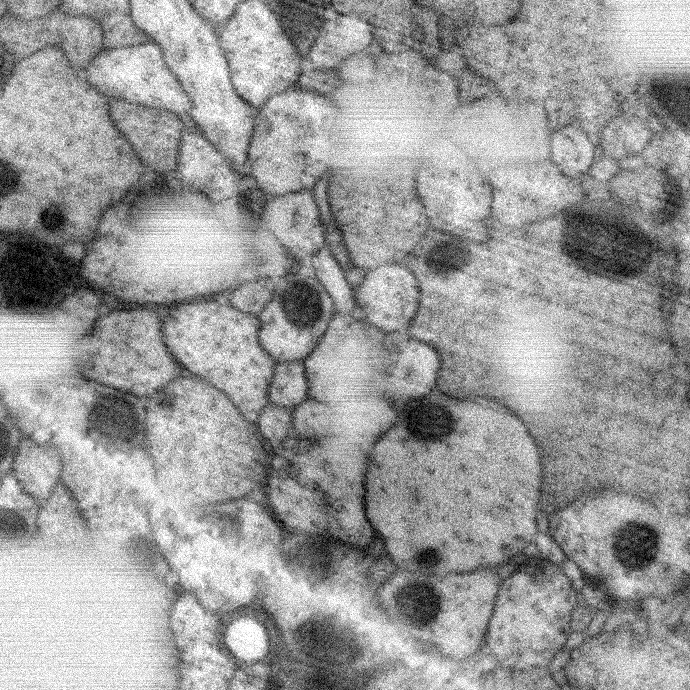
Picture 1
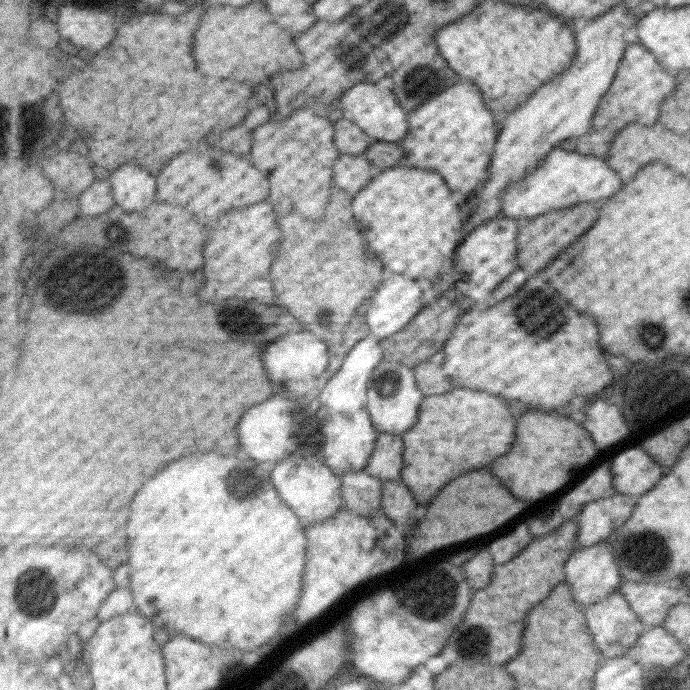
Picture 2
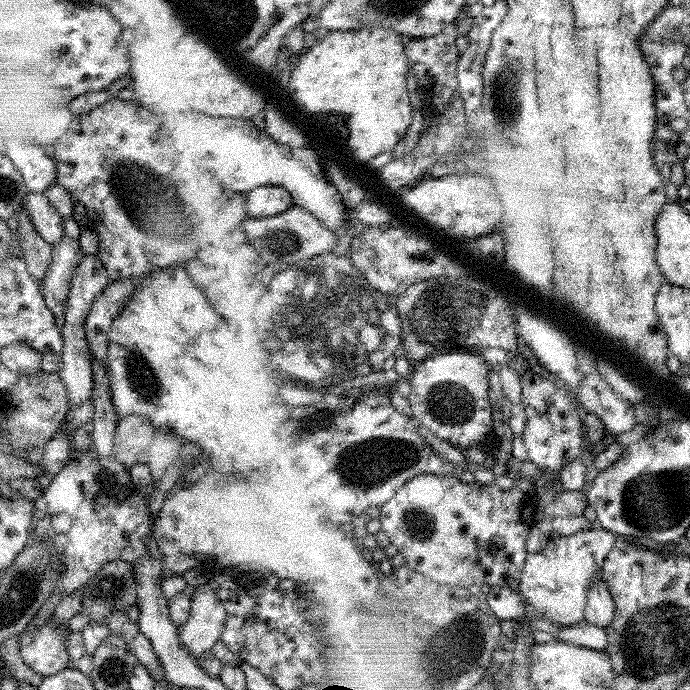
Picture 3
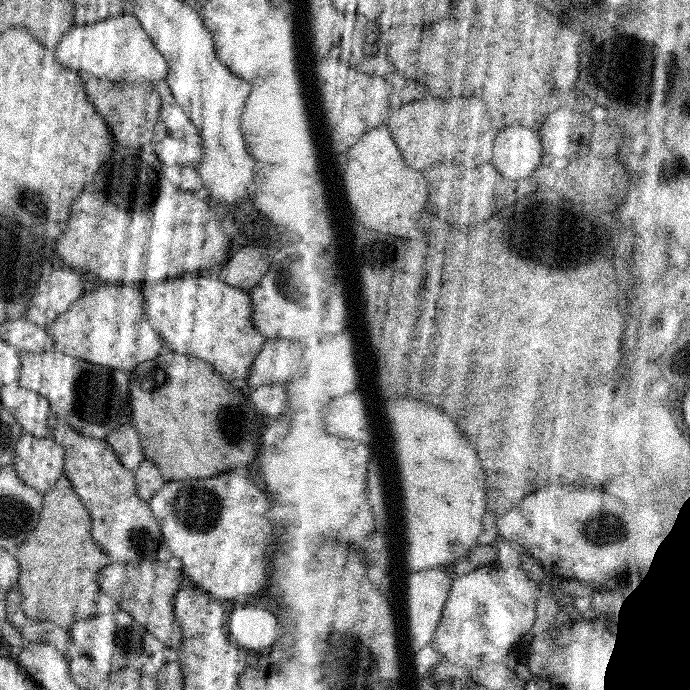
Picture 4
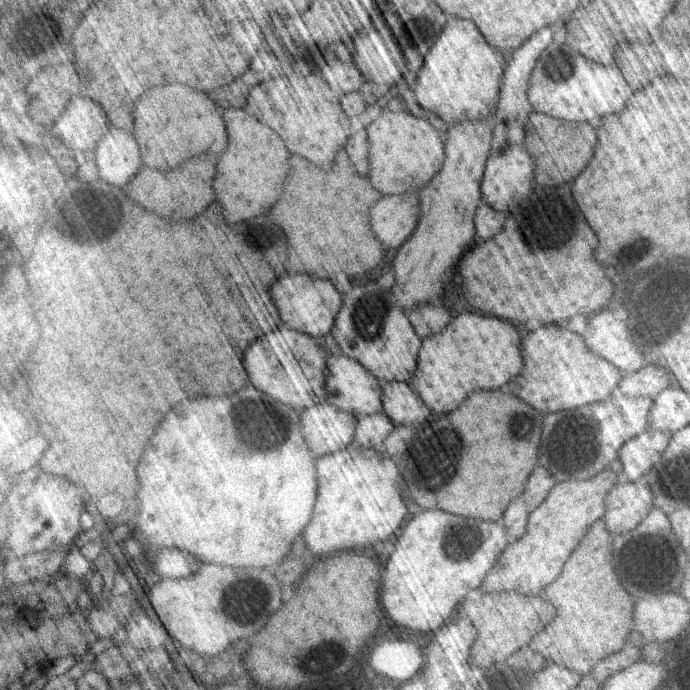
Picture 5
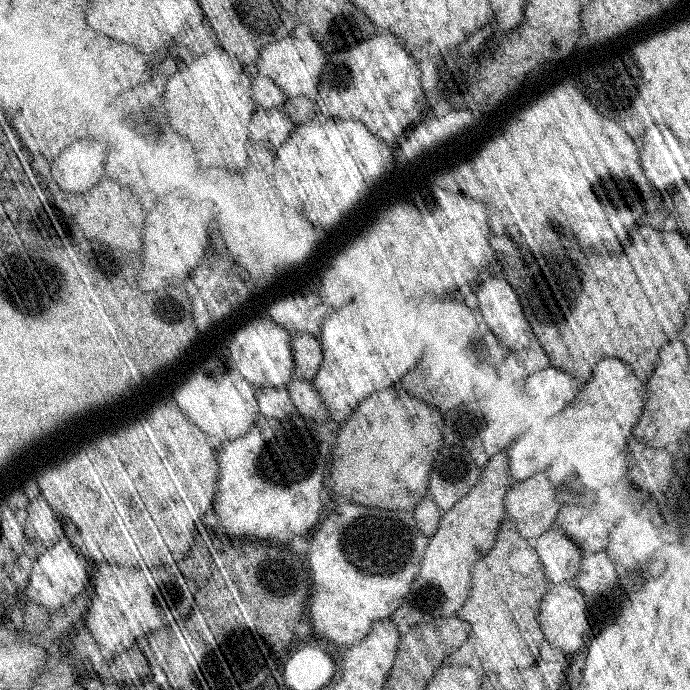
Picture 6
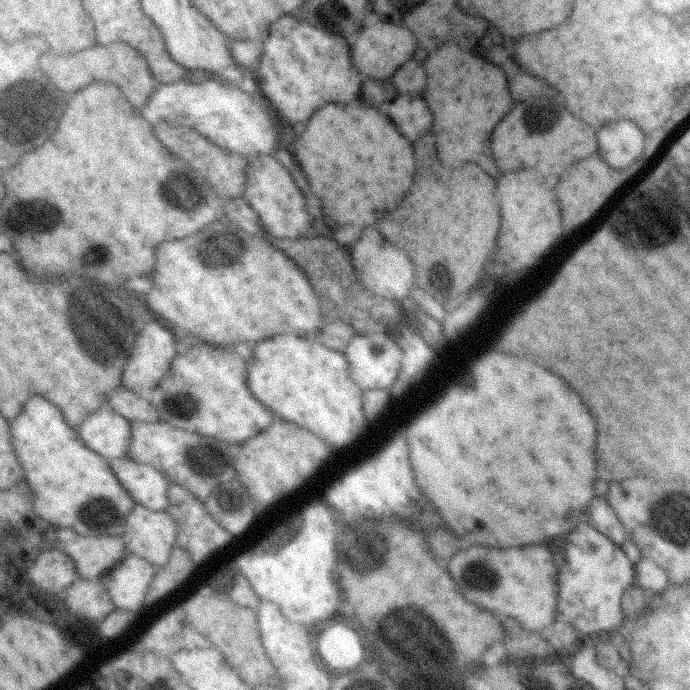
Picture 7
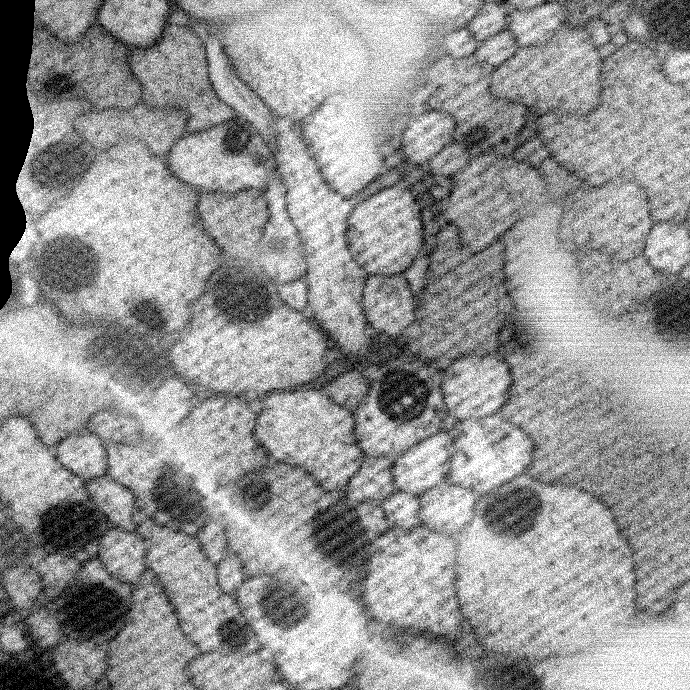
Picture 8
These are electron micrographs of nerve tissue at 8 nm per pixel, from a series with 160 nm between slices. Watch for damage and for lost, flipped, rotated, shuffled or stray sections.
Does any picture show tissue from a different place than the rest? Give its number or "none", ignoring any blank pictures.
3

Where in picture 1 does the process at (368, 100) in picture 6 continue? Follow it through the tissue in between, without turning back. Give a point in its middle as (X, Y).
(261, 61)

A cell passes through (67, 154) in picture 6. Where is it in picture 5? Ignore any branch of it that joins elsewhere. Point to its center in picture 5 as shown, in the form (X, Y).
(119, 156)

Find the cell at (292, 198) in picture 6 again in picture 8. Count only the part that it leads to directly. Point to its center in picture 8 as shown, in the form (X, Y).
(384, 232)

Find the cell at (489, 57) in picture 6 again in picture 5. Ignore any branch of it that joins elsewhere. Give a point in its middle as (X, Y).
(626, 6)

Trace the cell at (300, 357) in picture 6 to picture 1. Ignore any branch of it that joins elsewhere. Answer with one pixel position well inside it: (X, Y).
(286, 388)

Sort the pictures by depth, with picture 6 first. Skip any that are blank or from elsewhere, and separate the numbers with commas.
6, 7, 2, 1, 4, 8, 5

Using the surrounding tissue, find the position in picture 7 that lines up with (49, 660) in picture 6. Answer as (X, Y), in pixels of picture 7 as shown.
(626, 639)

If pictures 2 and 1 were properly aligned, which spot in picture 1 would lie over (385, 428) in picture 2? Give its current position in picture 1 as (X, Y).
(302, 349)

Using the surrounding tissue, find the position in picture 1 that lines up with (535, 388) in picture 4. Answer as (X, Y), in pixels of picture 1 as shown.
(578, 395)

